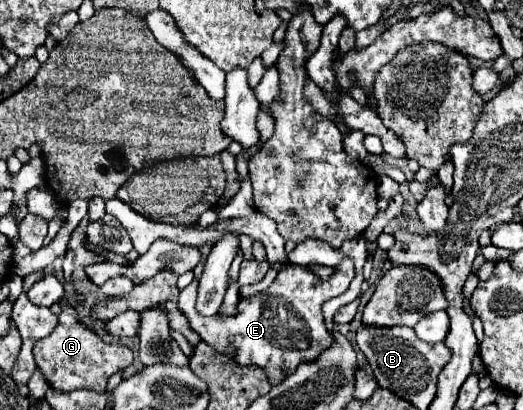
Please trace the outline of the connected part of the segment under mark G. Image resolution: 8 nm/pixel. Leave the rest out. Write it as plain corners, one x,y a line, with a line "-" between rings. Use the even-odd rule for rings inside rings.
59,300
59,306
61,314
55,332
39,342
37,366
53,390
93,390
103,394
109,376
121,368
127,368
133,362
133,350
123,344
103,342
103,338
95,330
79,320
79,312
67,300

